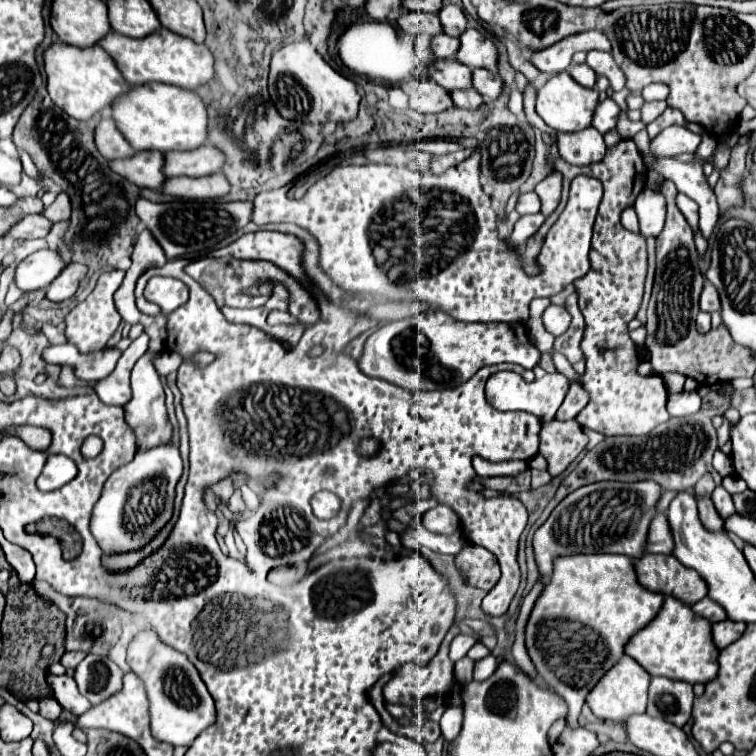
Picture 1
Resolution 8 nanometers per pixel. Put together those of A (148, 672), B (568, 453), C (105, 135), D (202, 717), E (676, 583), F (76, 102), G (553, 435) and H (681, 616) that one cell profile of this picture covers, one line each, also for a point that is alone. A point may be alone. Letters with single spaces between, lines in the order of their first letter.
A D
B G
C
E
F
H

